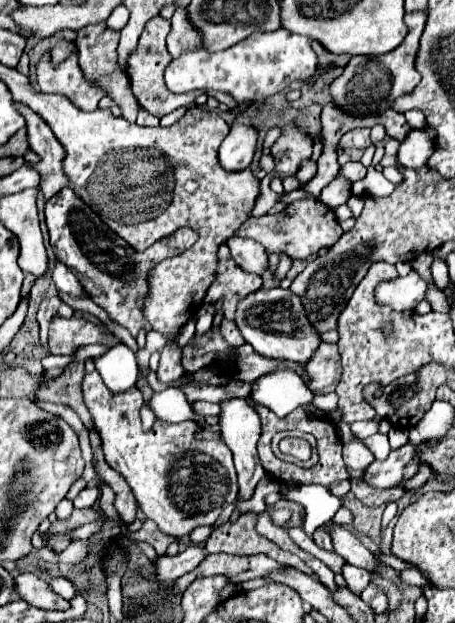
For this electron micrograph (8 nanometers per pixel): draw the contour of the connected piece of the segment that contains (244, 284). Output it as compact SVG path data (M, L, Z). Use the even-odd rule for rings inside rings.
M225 244L219 246L217 258L219 258L217 274L215 274L215 280L213 280L211 288L207 290L205 302L207 304L215 304L223 296L225 298L223 300L225 318L233 320L233 314L235 314L239 298L257 292L261 288L263 280L261 280L261 276L245 274L239 266L235 266L235 262L233 262L233 258L229 254L229 248Z

